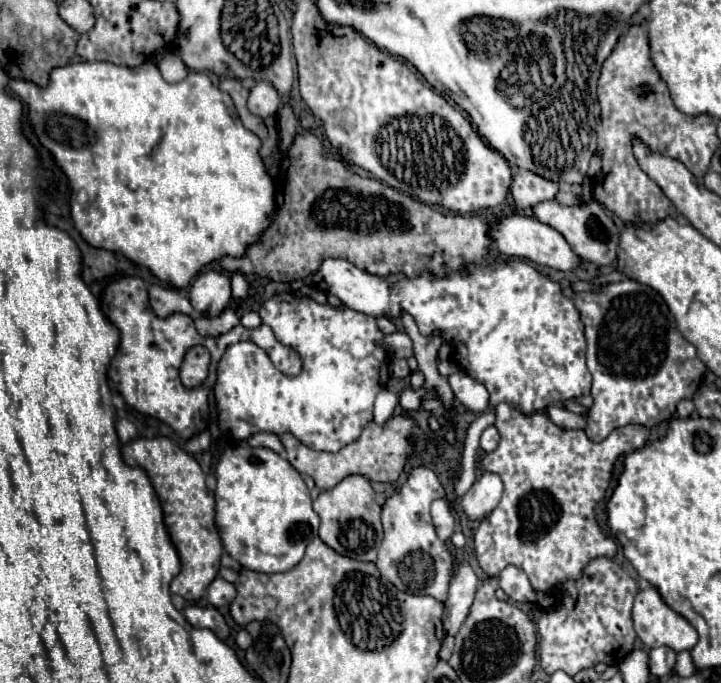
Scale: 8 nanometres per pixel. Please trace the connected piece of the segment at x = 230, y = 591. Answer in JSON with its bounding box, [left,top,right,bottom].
[208,577,236,607]

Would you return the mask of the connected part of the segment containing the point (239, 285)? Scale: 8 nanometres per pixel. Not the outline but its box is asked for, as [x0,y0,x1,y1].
[232,273,248,303]

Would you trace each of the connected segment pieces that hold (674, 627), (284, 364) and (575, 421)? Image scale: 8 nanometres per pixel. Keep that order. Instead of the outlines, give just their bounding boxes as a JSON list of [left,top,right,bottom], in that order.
[[632,587,698,653],[100,276,302,439],[545,404,587,429]]

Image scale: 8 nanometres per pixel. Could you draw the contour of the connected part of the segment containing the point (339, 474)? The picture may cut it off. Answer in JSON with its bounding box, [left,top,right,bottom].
[280,415,420,489]

